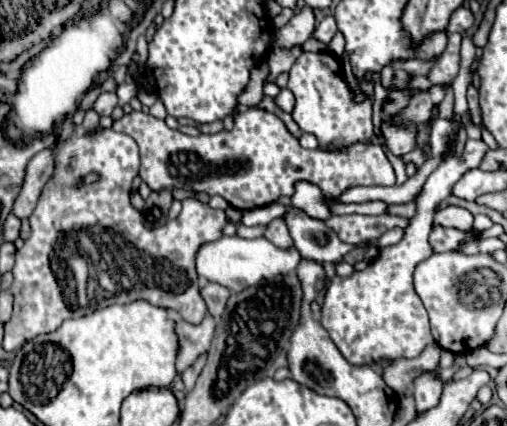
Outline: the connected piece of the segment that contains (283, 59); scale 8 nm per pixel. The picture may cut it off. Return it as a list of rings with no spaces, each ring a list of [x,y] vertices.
[[[293,47],[291,51],[287,49],[273,49],[269,55],[269,74],[267,83],[274,82],[276,78],[284,72],[288,72],[295,62],[295,57],[301,55],[301,47]]]

